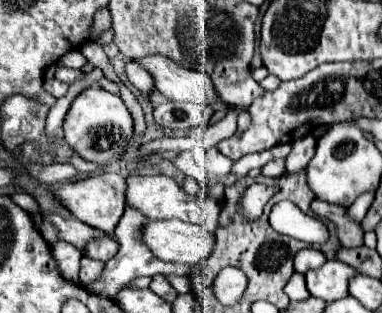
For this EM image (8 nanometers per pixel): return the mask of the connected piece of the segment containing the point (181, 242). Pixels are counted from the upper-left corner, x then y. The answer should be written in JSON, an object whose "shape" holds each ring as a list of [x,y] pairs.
{"shape":[[[180,219],[148,221],[140,231],[140,241],[162,261],[200,263],[214,247],[214,237],[206,229]]]}

